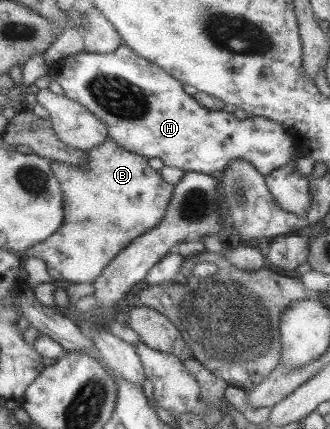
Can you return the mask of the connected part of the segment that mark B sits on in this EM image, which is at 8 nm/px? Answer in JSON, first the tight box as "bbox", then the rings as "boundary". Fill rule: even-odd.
{"bbox":[22,137,173,285],"boundary":[[[109,137],[85,152],[87,152],[85,167],[50,160],[50,168],[63,194],[63,224],[55,234],[39,243],[33,243],[31,247],[26,247],[22,254],[22,257],[41,259],[46,265],[48,275],[57,285],[69,282],[86,284],[93,282],[111,259],[129,245],[132,239],[158,227],[173,191],[173,184],[163,181],[159,170],[152,169],[147,164],[146,157],[124,150]]]}

